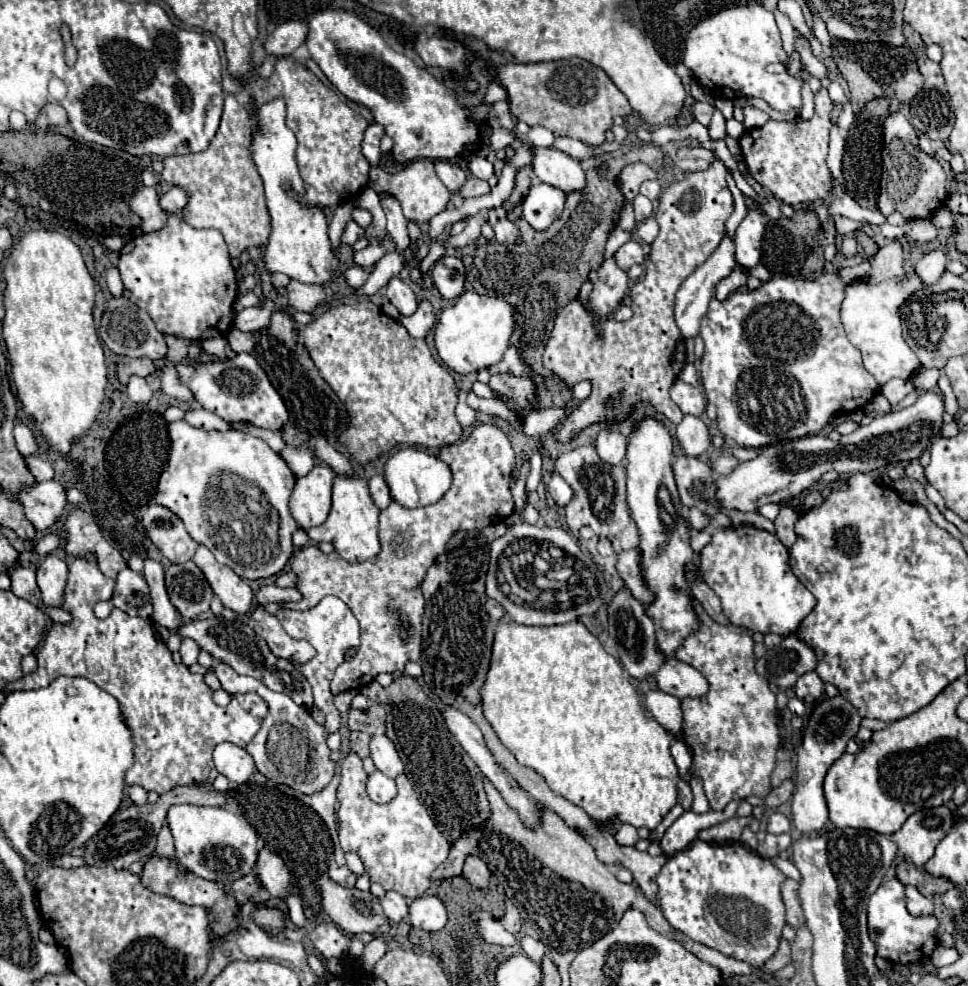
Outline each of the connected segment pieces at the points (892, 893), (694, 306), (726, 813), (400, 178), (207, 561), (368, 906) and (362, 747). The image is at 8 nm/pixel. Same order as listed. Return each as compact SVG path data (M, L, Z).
M898 879L882 883L868 899L868 933L876 945L876 955L892 963L914 963L932 955L938 945L938 919L936 915L914 917L906 909L904 885Z
M726 235L720 243L720 247L708 257L708 261L704 265L700 265L678 289L676 293L676 305L674 305L674 317L676 317L676 325L680 327L682 337L696 337L698 329L700 329L700 321L708 311L708 303L716 293L716 285L720 279L724 279L726 275L730 275L730 271L734 269L736 259L734 259L734 243L732 239Z
M732 801L724 811L708 811L704 815L696 815L691 810L686 811L666 829L664 837L660 839L662 855L674 857L678 851L682 851L688 843L692 843L696 839L698 831L718 825L718 823L730 819L732 815L736 815L736 807L738 807L738 801Z
M414 159L414 161L406 163L396 173L370 171L370 183L368 185L372 189L378 189L378 191L394 193L398 197L398 201L402 203L404 217L410 221L416 221L416 223L428 223L434 215L438 215L440 211L446 209L448 199L450 199L450 191L438 179L438 175L434 171L434 163L430 159Z
M198 547L194 563L202 569L212 591L220 597L224 607L236 611L238 615L246 615L254 609L254 593L248 583L240 579L230 567L218 563L206 547Z
M320 875L314 881L314 885L322 897L322 909L340 929L344 929L350 935L356 935L362 931L368 931L372 935L388 935L388 919L384 917L378 899L370 891L360 891L356 887L342 887L336 881L332 881L328 875Z
M352 731L352 735L350 735L350 747L352 747L352 751L358 753L362 759L370 755L368 743L370 743L370 735L360 733L360 731Z

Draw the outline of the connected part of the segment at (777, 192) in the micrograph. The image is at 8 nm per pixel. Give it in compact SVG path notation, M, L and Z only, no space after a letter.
M820 89L814 95L816 111L812 119L786 119L776 121L770 119L764 127L750 129L740 137L740 151L744 163L748 165L748 173L768 189L778 201L788 205L824 201L832 193L832 179L826 165L830 129L834 127L830 119L830 111L834 107L826 89Z

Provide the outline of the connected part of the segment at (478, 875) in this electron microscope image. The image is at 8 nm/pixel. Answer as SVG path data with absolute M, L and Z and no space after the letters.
M468 857L462 869L462 877L470 881L470 885L474 887L486 887L488 879L490 879L490 871L486 867L486 863L478 857Z

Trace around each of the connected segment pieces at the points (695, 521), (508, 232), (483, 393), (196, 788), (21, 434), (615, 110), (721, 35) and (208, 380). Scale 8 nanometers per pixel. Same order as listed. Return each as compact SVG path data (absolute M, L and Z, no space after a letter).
M690 509L690 517L688 517L688 521L690 521L690 525L692 525L692 529L696 529L696 531L702 531L706 525L708 525L708 521L710 521L710 517L708 515L704 515L700 509Z
M506 217L498 219L498 223L494 225L494 233L496 233L496 241L502 245L514 245L518 239L518 227Z
M474 381L474 385L472 385L472 391L478 395L478 397L484 397L487 399L500 399L502 401L506 401L506 397L499 397L499 395L490 389L490 387L486 387L484 383L480 383L480 381Z
M190 785L190 787L174 787L168 793L160 795L156 803L146 805L130 805L124 811L114 813L114 817L88 841L84 847L84 863L102 867L112 865L114 869L128 869L134 861L144 861L154 853L156 837L164 825L164 817L168 809L176 803L190 803L190 805L212 805L212 807L224 807L226 795L210 789L208 785Z
M20 423L18 427L14 427L14 433L16 433L16 447L18 447L20 455L34 455L38 445L36 445L36 439L34 439L34 433L30 431L30 427Z
M578 57L550 63L504 63L496 67L496 79L506 89L510 111L518 121L524 121L528 125L542 125L556 137L580 139L586 145L602 145L606 141L604 131L610 129L612 119L616 115L628 115L632 111L626 95L612 83L612 79L600 67Z
M752 3L744 7L724 9L698 25L694 25L686 39L684 65L696 75L698 83L706 87L714 97L738 99L738 97L760 97L774 111L788 113L790 109L802 107L800 87L802 75L768 73L768 63L786 63L788 55L782 49L780 29L774 21L774 13L762 5Z
M246 353L216 363L178 363L176 371L180 381L194 393L194 399L204 409L220 415L230 423L252 423L262 429L280 431L288 421L288 411L282 397L272 387L256 359Z

